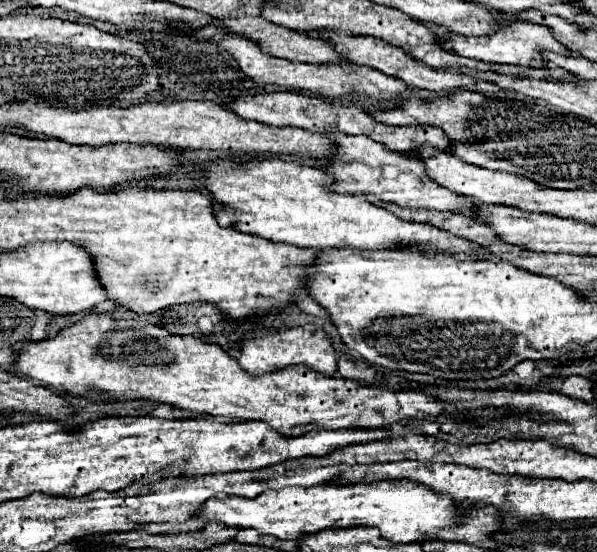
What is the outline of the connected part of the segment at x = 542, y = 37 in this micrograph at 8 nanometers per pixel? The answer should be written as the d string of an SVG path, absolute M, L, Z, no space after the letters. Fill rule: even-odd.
M510 22L506 26L502 26L496 34L492 36L482 36L482 38L460 38L458 34L442 34L442 40L446 42L446 48L474 58L474 60L482 60L482 62L498 62L498 64L520 64L520 66L530 66L530 68L546 68L546 60L542 58L542 52L550 50L556 54L574 54L572 50L568 50L566 46L562 46L562 42L558 42L552 34L550 28L542 26L542 24L532 24L532 22Z

